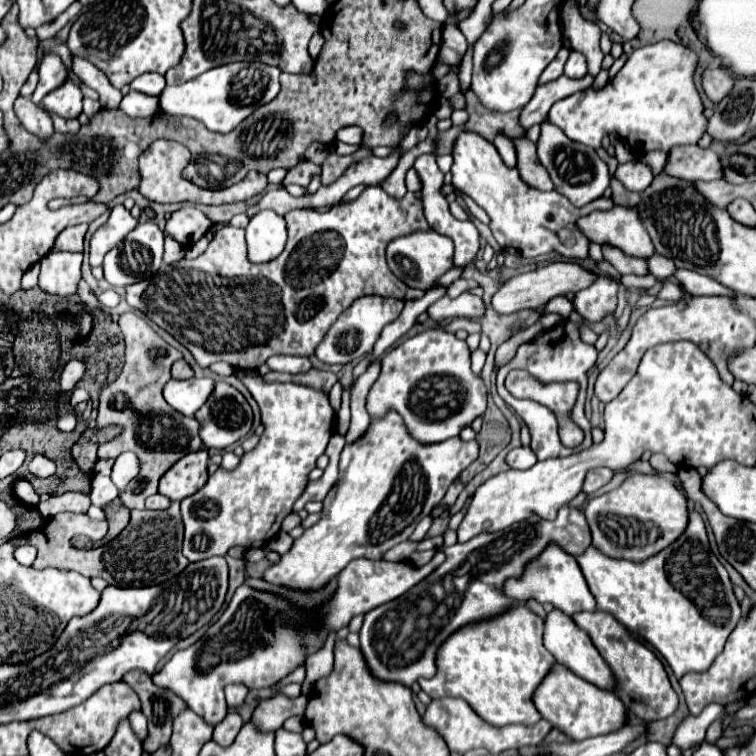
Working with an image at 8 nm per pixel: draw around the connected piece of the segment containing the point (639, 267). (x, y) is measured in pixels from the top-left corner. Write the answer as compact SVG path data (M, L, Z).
M603 247L603 255L605 259L619 271L619 273L635 273L635 275L651 275L647 261L641 259L625 259L625 255L619 255L619 251L615 251L613 247Z

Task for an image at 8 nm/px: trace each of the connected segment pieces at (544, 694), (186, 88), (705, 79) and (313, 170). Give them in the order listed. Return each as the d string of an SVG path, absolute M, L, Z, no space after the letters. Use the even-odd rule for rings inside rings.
M555 663L547 677L533 693L533 703L543 719L547 719L555 729L563 731L573 741L605 735L617 731L625 725L625 707L619 703L619 697L613 693L605 693L603 689L591 685L589 681L571 673L565 665Z
M259 61L251 63L229 63L215 69L209 69L183 85L165 87L161 99L161 107L173 115L185 115L201 121L209 131L229 133L243 119L247 119L257 107L269 103L279 93L279 75L281 69L273 65L265 65Z
M713 65L701 73L701 85L703 85L705 95L713 103L717 103L719 99L723 99L723 95L727 95L727 91L731 91L733 75L729 73L729 69L721 65Z
M303 161L303 163L299 163L295 169L291 169L291 171L287 173L285 185L297 183L297 185L307 187L315 175L321 175L321 167L317 167L317 165L311 163L311 161Z

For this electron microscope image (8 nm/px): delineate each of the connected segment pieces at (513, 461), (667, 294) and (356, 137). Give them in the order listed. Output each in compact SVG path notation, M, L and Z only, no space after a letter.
M517 447L517 449L511 449L505 457L507 465L511 469L529 469L537 463L535 459L535 453L529 449L529 447Z
M663 281L663 287L657 293L657 299L665 299L665 301L671 301L671 303L677 303L681 297L683 297L681 289L677 285L669 283L669 281Z
M349 126L347 129L341 129L336 134L336 140L349 145L360 145L362 141L362 130L357 126Z

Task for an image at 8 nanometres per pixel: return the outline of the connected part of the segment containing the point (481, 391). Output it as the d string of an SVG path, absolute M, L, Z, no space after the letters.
M443 327L427 329L403 341L399 347L383 355L381 365L383 365L381 375L373 383L367 395L367 405L365 405L367 413L371 419L377 419L377 417L385 417L385 413L389 411L397 411L403 417L409 435L421 445L441 443L451 437L457 437L463 427L469 427L477 417L485 413L487 389L481 377L471 371L471 351L465 341L457 339L453 333L447 333Z

